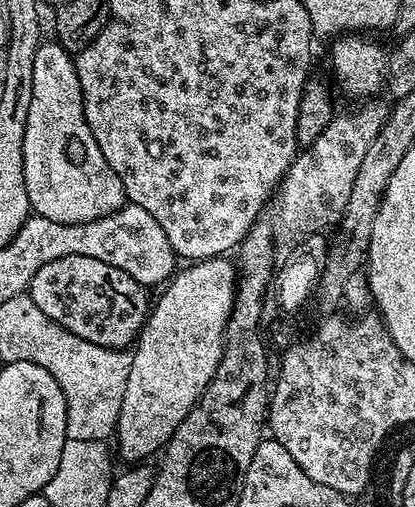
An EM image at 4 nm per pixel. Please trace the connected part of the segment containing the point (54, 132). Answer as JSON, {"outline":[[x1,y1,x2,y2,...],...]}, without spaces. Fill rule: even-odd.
{"outline":[[42,43,35,53,32,104,24,131,24,187,28,187,31,210,56,223,104,219,127,204,116,171,108,167,88,127,75,58,57,43]]}

